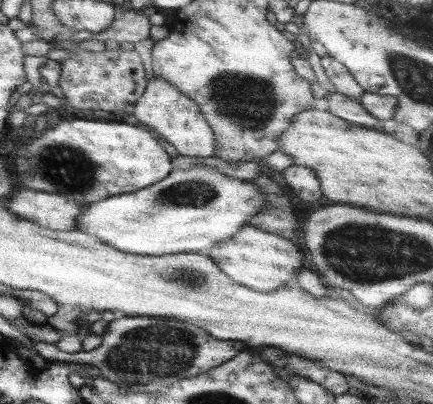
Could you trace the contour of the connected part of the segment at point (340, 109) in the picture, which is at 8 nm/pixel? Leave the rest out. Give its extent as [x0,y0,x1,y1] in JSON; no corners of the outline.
[326,92,378,128]

